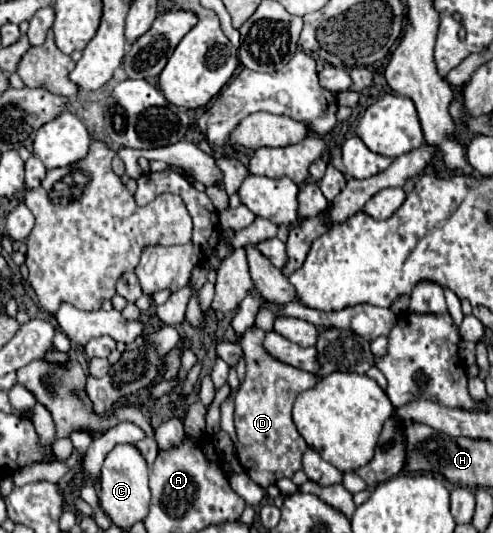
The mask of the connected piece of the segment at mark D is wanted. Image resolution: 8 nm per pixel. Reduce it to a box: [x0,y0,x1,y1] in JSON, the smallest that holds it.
[235,326,317,488]

